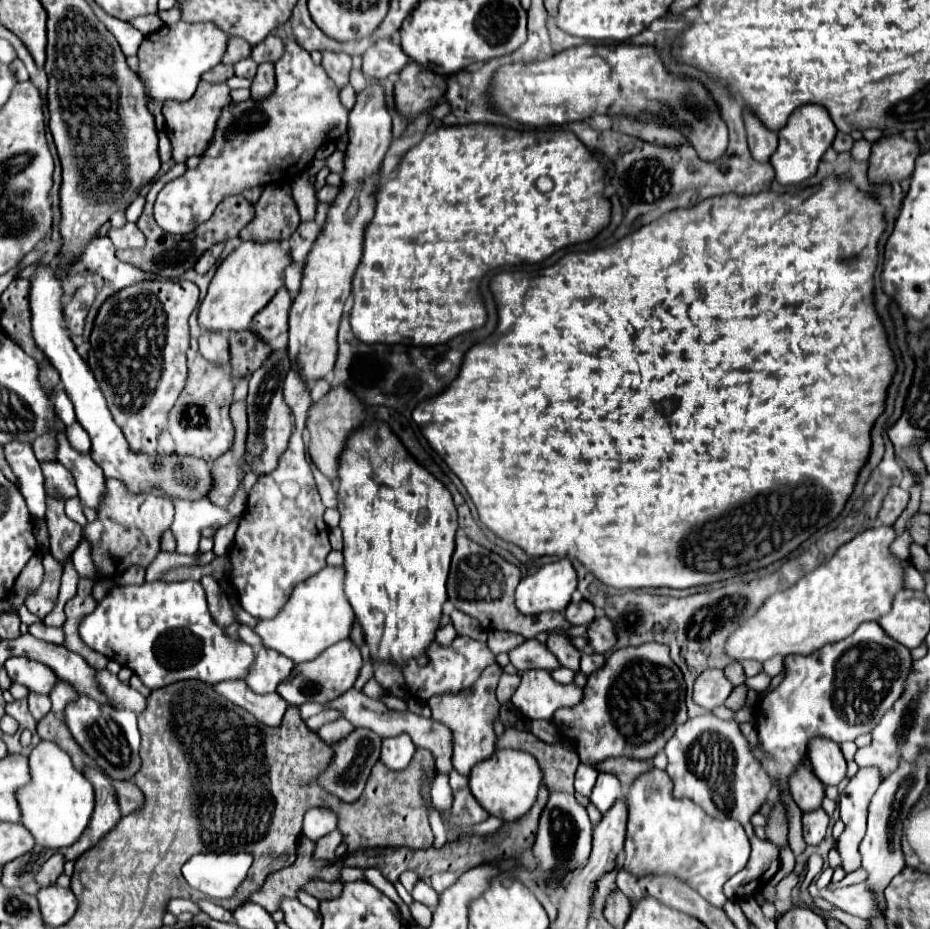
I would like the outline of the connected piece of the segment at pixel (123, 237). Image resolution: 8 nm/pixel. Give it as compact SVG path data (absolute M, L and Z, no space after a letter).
M125 223L123 227L109 227L107 237L113 241L113 245L117 249L127 249L127 247L139 249L139 247L145 245L145 237L137 229L135 223Z

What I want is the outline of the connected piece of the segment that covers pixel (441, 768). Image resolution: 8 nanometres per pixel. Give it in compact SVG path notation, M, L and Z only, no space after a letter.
M351 687L347 693L343 693L341 697L337 697L335 701L331 701L325 705L307 702L299 707L303 720L308 719L310 716L326 708L341 711L341 715L343 715L345 719L349 719L355 727L373 729L373 731L375 731L377 735L381 735L381 737L397 737L397 735L401 735L401 733L407 733L407 735L413 739L415 747L429 749L429 751L433 753L437 773L445 773L445 775L451 773L451 769L453 769L453 765L451 765L451 731L449 731L445 725L441 725L441 723L437 723L437 721L433 721L433 719L419 717L419 715L415 715L415 713L411 713L411 711L391 711L383 701L369 699L369 697L365 697L361 691L357 691L355 687Z

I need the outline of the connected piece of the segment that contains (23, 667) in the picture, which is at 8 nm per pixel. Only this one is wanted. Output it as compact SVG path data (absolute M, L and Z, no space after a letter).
M11 657L5 661L5 669L15 683L25 685L31 693L49 695L57 683L57 675L39 661L27 657Z

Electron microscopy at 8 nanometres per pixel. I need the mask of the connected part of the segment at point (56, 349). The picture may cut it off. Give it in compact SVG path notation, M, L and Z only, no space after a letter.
M35 263L35 273L31 277L31 291L29 291L29 309L31 309L31 329L37 347L45 353L51 365L61 375L63 389L67 397L75 405L75 415L79 425L89 433L91 439L91 457L103 469L105 479L119 479L125 483L129 493L151 493L157 491L159 495L175 501L175 499L189 499L199 501L209 497L209 485L213 485L213 477L209 477L209 463L197 457L185 457L179 453L135 453L123 431L111 417L111 411L105 403L105 397L85 361L75 351L75 345L69 337L65 327L65 313L63 313L63 289L61 281L53 269L53 265Z

